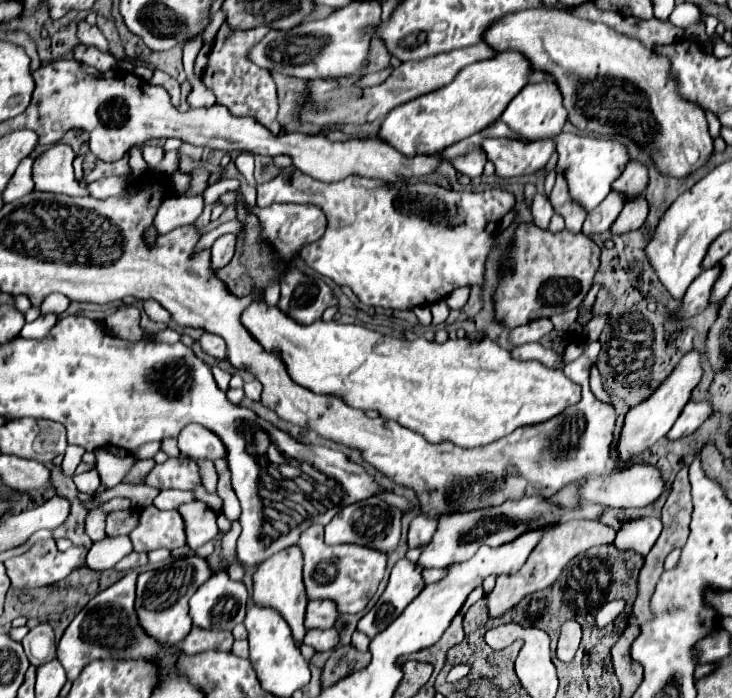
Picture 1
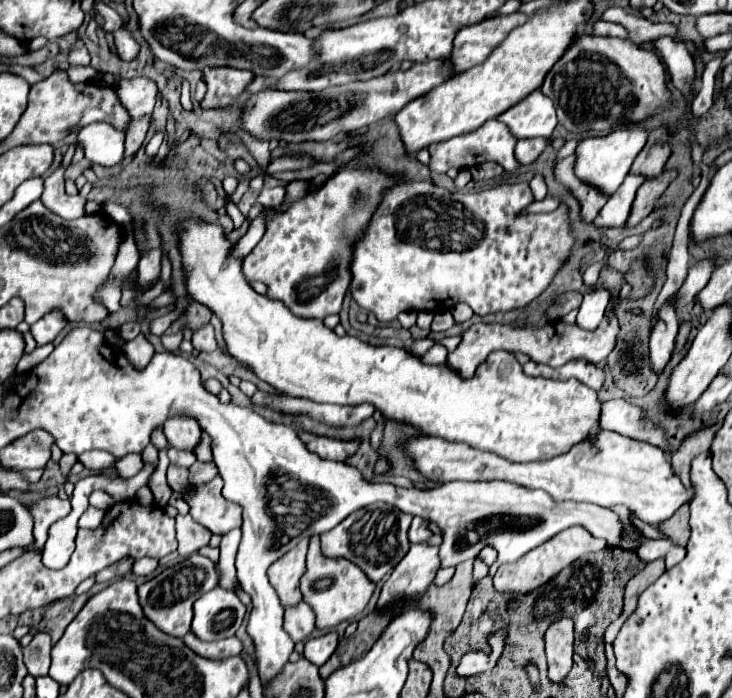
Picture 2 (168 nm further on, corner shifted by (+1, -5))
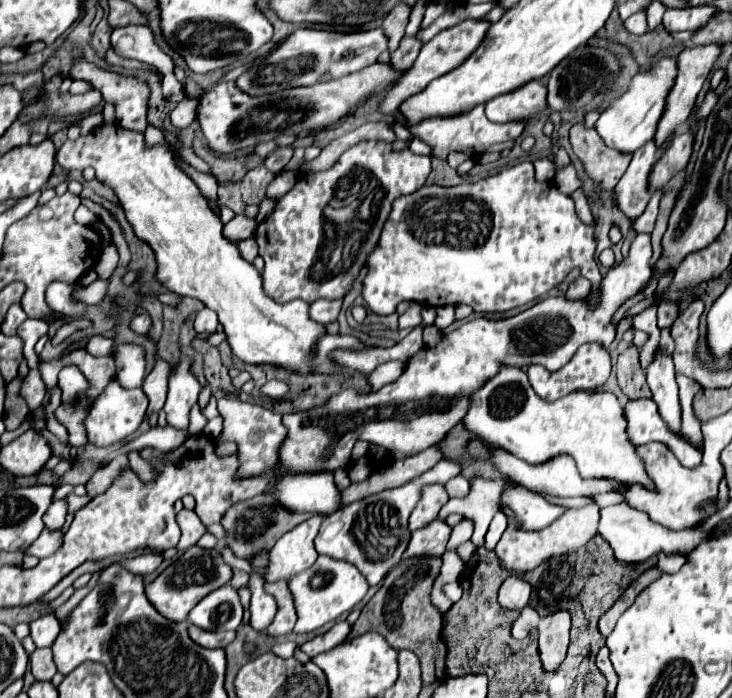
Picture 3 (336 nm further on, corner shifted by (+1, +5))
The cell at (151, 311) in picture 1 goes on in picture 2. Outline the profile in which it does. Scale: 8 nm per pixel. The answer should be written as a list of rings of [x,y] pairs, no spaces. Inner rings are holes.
[[[139,334],[135,340],[127,342],[123,350],[125,350],[127,358],[131,360],[131,364],[133,364],[135,368],[143,368],[143,366],[147,366],[149,360],[151,360],[151,356],[155,354],[155,350],[153,350],[151,342],[145,338],[145,334]]]

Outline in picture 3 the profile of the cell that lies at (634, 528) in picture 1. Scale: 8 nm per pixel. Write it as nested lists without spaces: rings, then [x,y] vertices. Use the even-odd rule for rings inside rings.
[[[659,554],[657,567],[664,573],[673,574],[680,570],[686,561],[685,556],[678,554]]]

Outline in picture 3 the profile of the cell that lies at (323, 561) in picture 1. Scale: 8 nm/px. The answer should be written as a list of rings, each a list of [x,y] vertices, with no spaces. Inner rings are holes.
[[[319,556],[311,568],[291,576],[287,586],[295,600],[295,612],[297,612],[297,624],[293,628],[295,634],[313,632],[323,624],[339,618],[343,612],[349,612],[357,602],[361,602],[361,598],[369,590],[367,582],[353,564],[345,560],[333,560],[329,556]]]

